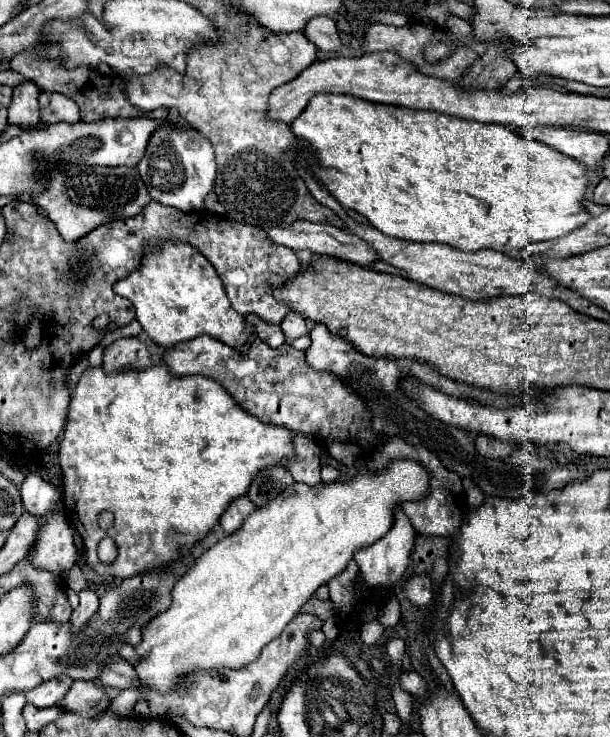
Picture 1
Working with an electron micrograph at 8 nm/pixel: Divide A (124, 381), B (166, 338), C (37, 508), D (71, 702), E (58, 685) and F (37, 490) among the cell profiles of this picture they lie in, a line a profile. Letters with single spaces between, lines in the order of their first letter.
A
B
C F
D
E

